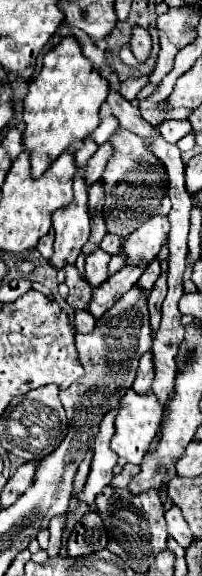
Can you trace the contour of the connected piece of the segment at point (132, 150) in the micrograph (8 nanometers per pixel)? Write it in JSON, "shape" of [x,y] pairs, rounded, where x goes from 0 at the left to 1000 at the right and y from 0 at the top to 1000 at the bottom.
{"shape":[[[574,226],[574,233],[545,236],[545,247],[564,253],[564,271],[545,274],[505,313],[525,316],[525,351],[515,351],[515,378],[535,403],[604,410],[653,406],[693,389],[713,389],[762,372],[822,368],[832,354],[832,326],[822,326],[822,295],[812,285],[752,267],[743,243],[703,240],[683,233],[653,233],[634,226]]]}

